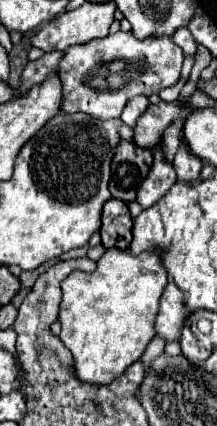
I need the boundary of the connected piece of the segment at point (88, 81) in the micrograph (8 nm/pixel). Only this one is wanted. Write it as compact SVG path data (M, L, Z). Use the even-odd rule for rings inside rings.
M118 31L86 45L68 47L58 63L58 77L62 79L62 107L64 113L86 113L98 119L120 117L126 101L136 95L152 95L164 87L178 83L182 71L182 49L170 37L150 37L138 41L132 33Z

